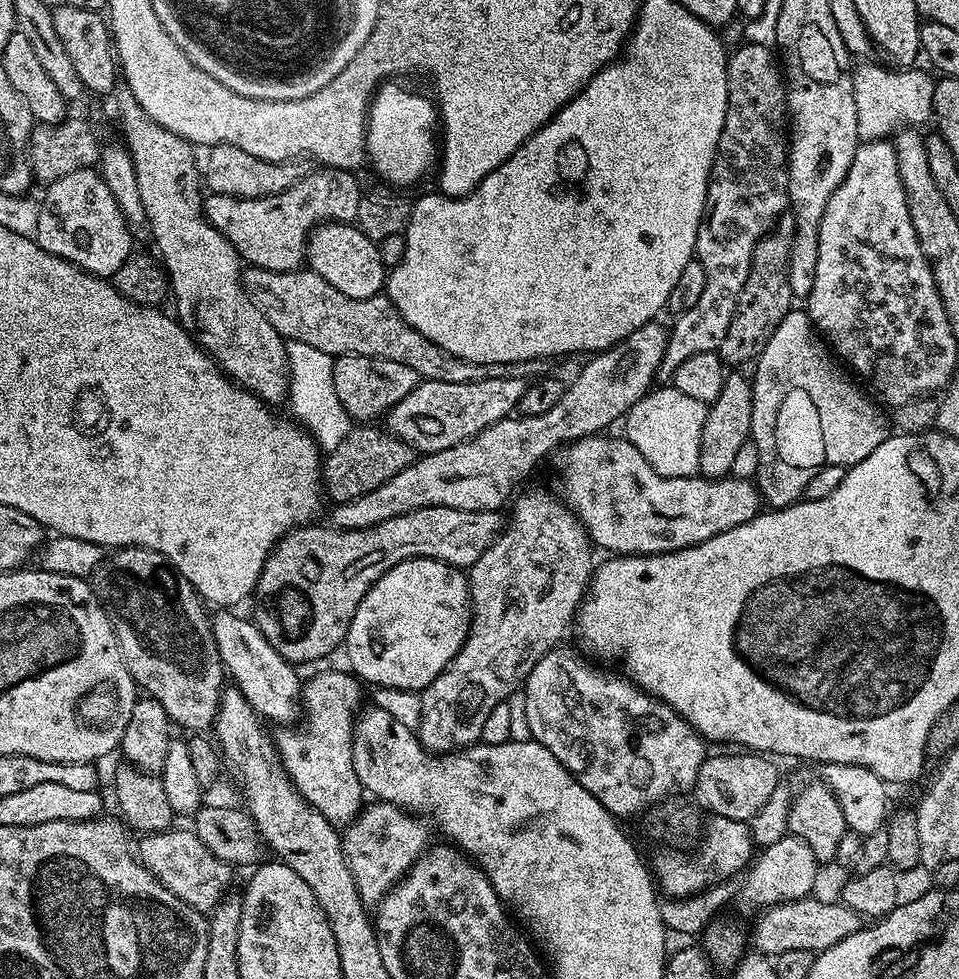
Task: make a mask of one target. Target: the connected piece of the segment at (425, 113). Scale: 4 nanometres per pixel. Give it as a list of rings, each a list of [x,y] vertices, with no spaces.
[[[385,82],[377,88],[368,105],[366,156],[392,184],[414,183],[420,176],[416,168],[430,163],[435,152],[437,155],[438,108],[429,100],[403,88],[400,82]]]

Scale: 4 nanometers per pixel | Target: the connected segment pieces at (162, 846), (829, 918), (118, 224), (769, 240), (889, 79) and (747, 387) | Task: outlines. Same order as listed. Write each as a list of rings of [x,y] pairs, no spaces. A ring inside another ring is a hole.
[[[176,826],[171,830],[143,835],[140,840],[140,845],[137,848],[135,845],[134,848],[140,865],[150,874],[154,874],[154,878],[158,878],[162,886],[166,886],[175,896],[182,898],[186,906],[211,914],[220,905],[221,900],[229,895],[231,888],[228,887],[232,884],[233,865],[218,859],[214,853],[206,850],[195,831],[188,829],[187,832],[186,829]]]
[[[805,898],[791,900],[785,904],[771,905],[759,913],[756,925],[750,932],[750,940],[755,951],[774,958],[778,954],[786,954],[786,950],[810,950],[817,954],[826,951],[830,946],[842,942],[842,938],[850,938],[850,934],[859,932],[862,918],[854,910],[839,902],[831,904],[828,900]]]
[[[95,167],[79,168],[66,178],[58,178],[43,189],[44,200],[39,201],[38,230],[35,242],[39,248],[77,264],[92,276],[110,278],[133,255],[132,232],[124,219],[110,186]],[[132,231],[132,232],[131,232]]]
[[[785,214],[777,220],[776,227],[762,237],[758,246],[754,246],[750,274],[746,274],[746,286],[742,286],[742,294],[730,318],[730,330],[726,330],[726,338],[722,338],[719,353],[725,365],[751,365],[762,354],[766,342],[770,340],[770,334],[778,330],[778,322],[782,322],[782,318],[786,318],[786,314],[793,310],[794,297],[790,290],[788,259],[795,232],[794,218],[791,214]]]
[[[867,60],[853,67],[855,110],[857,111],[858,134],[863,143],[889,137],[900,125],[920,126],[933,117],[933,94],[935,79],[919,67],[890,70]]]
[[[738,370],[729,371],[724,378],[723,390],[709,405],[706,422],[703,423],[702,438],[699,440],[699,473],[705,479],[723,479],[732,471],[739,447],[749,441],[752,431],[753,392],[749,377]]]

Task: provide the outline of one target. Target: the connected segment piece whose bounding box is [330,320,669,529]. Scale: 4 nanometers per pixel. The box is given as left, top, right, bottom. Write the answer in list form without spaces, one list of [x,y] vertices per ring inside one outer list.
[[[659,321],[643,324],[638,330],[634,330],[634,333],[628,335],[622,343],[589,357],[587,359],[589,361],[581,368],[572,384],[570,382],[565,387],[562,398],[553,409],[546,410],[546,413],[542,415],[519,415],[500,419],[476,436],[455,444],[447,450],[421,455],[406,470],[399,471],[377,489],[360,495],[357,499],[337,503],[333,507],[335,509],[332,512],[331,525],[342,529],[369,528],[378,522],[397,517],[398,514],[409,513],[410,510],[422,509],[426,506],[448,506],[450,509],[471,512],[499,511],[519,480],[554,448],[559,449],[563,444],[571,443],[584,436],[597,435],[609,429],[606,427],[626,416],[629,409],[651,391],[654,382],[652,378],[654,380],[659,373],[665,358],[668,333],[665,325],[663,328]]]

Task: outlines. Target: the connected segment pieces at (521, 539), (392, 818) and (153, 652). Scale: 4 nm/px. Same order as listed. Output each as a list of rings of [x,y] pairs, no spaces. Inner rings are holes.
[[[536,488],[533,492],[522,493],[517,498],[516,505],[512,508],[512,521],[509,524],[507,521],[506,527],[496,537],[496,541],[488,547],[486,554],[482,554],[482,558],[478,558],[478,562],[474,562],[471,568],[467,569],[468,593],[472,596],[472,631],[466,638],[460,653],[444,667],[442,674],[438,674],[438,678],[434,678],[434,682],[430,682],[430,686],[426,686],[420,692],[420,727],[418,735],[420,743],[433,754],[455,752],[462,748],[470,748],[477,743],[482,734],[482,722],[486,722],[490,710],[494,710],[494,706],[505,703],[512,693],[521,691],[530,670],[534,670],[534,666],[538,666],[538,662],[542,662],[545,654],[557,647],[563,641],[560,639],[567,632],[570,632],[573,627],[576,614],[580,610],[580,601],[584,599],[587,593],[594,571],[594,563],[592,564],[594,545],[588,536],[584,523],[578,519],[576,513],[568,507],[567,503],[557,493],[556,496],[552,492],[547,492],[544,488]]]
[[[370,804],[343,829],[342,839],[346,862],[350,866],[350,874],[354,874],[354,882],[358,886],[362,902],[366,906],[376,906],[416,865],[416,859],[424,855],[430,841],[429,825],[419,815],[409,814],[394,804]]]
[[[134,547],[117,548],[105,555],[104,561],[93,570],[90,583],[112,619],[112,629],[116,631],[126,670],[132,675],[137,689],[144,691],[145,688],[148,691],[145,693],[164,707],[173,725],[181,724],[192,734],[211,729],[220,708],[220,695],[226,687],[226,673],[214,642],[209,613],[204,613],[205,601],[193,590],[192,583],[181,576],[161,552]]]

